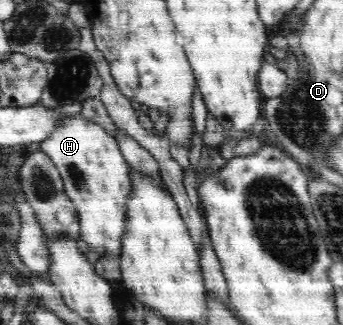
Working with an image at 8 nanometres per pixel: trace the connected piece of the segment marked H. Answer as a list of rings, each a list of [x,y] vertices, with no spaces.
[[[80,114],[65,117],[58,127],[40,142],[39,151],[47,154],[58,168],[64,182],[64,191],[73,201],[81,225],[81,240],[88,248],[95,248],[100,256],[104,252],[120,256],[122,249],[122,234],[126,223],[126,202],[131,194],[130,166],[119,151],[118,142],[102,126],[83,118]]]

